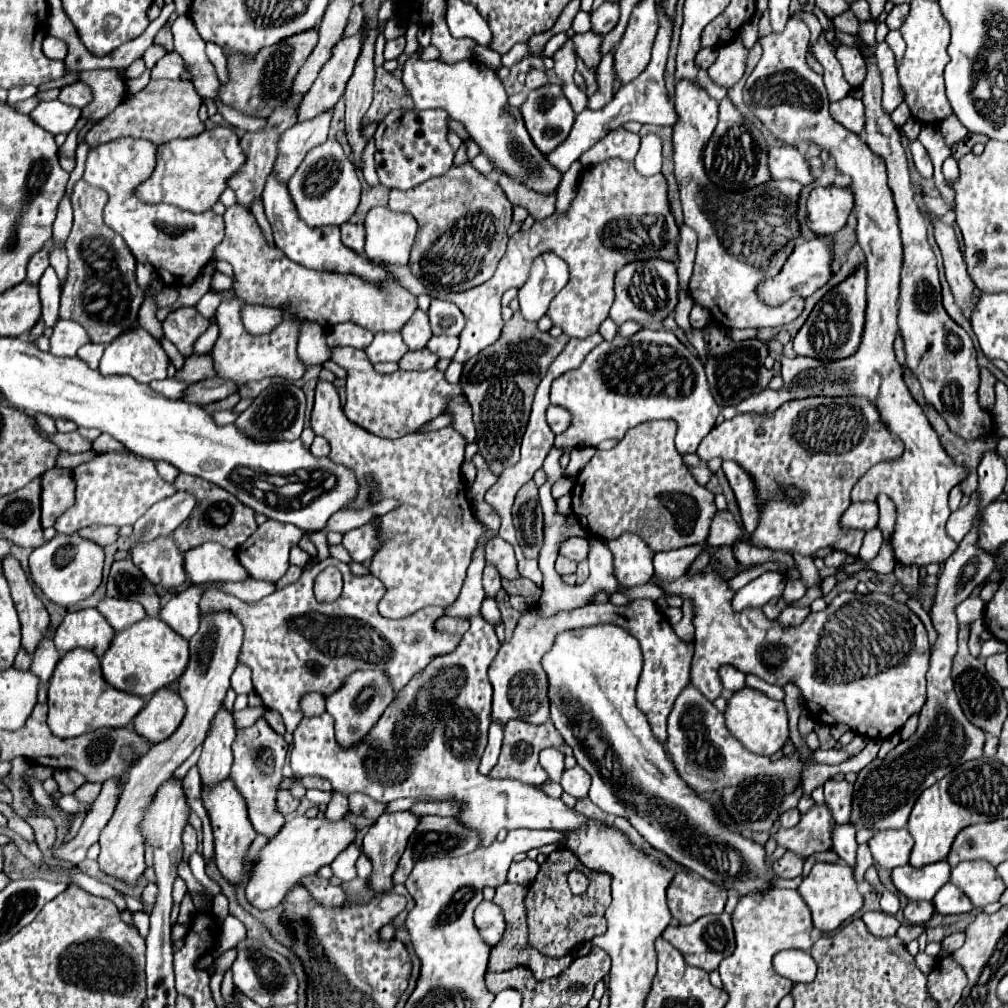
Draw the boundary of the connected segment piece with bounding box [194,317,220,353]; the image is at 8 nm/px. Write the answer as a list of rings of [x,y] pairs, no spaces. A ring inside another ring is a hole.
[[[212,317],[212,319],[210,319],[210,327],[208,327],[208,331],[204,331],[204,335],[200,335],[200,339],[196,341],[196,345],[194,345],[194,353],[208,353],[208,351],[212,351],[218,333],[220,333],[220,329],[216,327],[216,317]]]

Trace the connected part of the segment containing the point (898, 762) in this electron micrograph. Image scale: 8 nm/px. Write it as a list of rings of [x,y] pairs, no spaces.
[[[980,515],[976,517],[974,529],[960,541],[960,547],[956,553],[950,555],[950,559],[944,563],[940,575],[938,575],[938,587],[934,593],[934,603],[928,611],[932,619],[932,627],[938,633],[936,643],[930,649],[930,669],[926,673],[928,681],[928,699],[920,711],[918,717],[918,729],[908,739],[896,745],[886,759],[874,759],[870,765],[866,765],[854,783],[854,803],[852,803],[852,821],[856,827],[870,827],[874,831],[880,829],[902,829],[908,823],[908,815],[920,797],[920,793],[938,783],[944,775],[954,771],[958,765],[980,759],[982,747],[984,747],[984,731],[980,731],[976,725],[972,725],[958,703],[956,691],[954,691],[954,679],[952,679],[952,659],[956,655],[956,633],[958,633],[958,621],[956,621],[956,607],[974,591],[976,585],[980,585],[992,571],[994,571],[994,559],[992,555],[984,553],[978,545],[978,523]]]

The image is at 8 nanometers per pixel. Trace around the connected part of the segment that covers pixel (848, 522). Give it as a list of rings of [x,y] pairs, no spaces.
[[[864,501],[864,503],[852,503],[846,513],[842,515],[844,527],[856,527],[856,529],[864,529],[870,531],[876,523],[878,523],[878,505],[872,501]]]

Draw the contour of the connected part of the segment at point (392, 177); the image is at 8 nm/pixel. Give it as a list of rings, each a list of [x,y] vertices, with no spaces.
[[[394,109],[378,125],[376,141],[376,173],[380,183],[390,189],[412,189],[432,177],[444,175],[452,167],[454,149],[450,147],[448,135],[450,115],[440,109],[412,111],[412,109]]]

